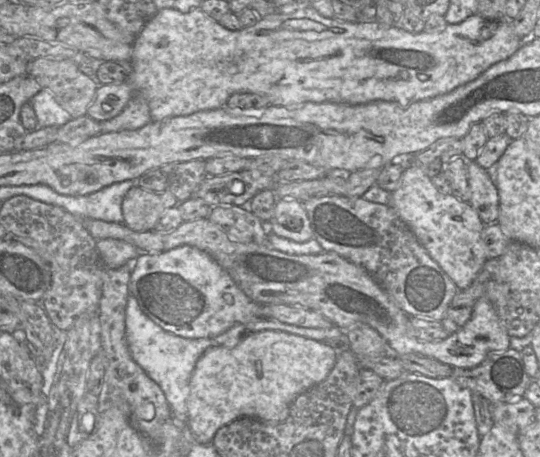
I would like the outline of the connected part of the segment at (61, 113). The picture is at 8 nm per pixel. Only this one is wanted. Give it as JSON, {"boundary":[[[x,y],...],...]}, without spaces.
{"boundary":[[[42,89],[33,96],[29,104],[36,114],[38,128],[61,127],[72,120],[71,115],[57,103],[47,89]]]}

